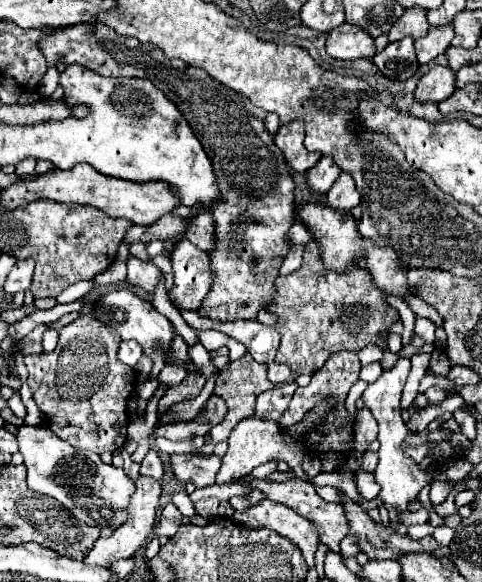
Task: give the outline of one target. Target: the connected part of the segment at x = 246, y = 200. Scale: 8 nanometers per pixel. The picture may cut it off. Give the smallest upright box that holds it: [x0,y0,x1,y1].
[38,23,296,323]

